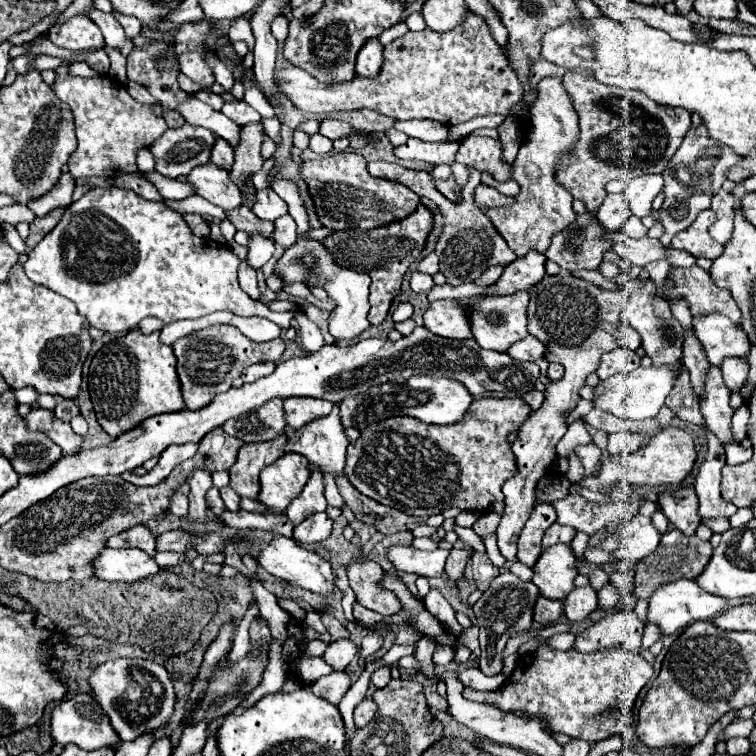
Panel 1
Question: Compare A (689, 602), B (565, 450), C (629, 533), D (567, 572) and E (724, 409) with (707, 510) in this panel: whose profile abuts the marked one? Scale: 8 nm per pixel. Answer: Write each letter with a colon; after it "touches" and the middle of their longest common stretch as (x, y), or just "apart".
A: apart
B: apart
C: apart
D: apart
E: touches (715, 436)

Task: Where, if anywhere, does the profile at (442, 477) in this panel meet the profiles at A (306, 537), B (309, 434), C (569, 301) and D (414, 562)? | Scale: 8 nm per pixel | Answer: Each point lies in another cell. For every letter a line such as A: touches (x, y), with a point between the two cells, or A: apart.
A: apart
B: touches (345, 459)
C: touches (514, 475)
D: apart

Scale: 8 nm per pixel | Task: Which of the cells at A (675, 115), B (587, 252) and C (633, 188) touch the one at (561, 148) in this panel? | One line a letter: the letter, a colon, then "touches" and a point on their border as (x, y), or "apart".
A: touches (575, 144)
B: touches (558, 231)
C: apart

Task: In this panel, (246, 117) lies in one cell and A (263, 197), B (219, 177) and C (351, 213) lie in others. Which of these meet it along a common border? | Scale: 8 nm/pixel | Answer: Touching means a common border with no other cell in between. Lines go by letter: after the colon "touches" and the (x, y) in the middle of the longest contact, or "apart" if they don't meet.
A: apart
B: apart
C: apart

